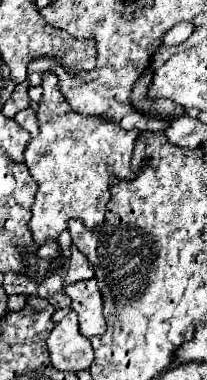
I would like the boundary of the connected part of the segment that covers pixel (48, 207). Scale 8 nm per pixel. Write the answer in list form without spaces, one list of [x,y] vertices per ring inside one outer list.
[[[44,74],[42,88],[44,92],[38,108],[40,134],[30,140],[24,152],[24,162],[38,184],[38,192],[32,206],[32,218],[28,222],[32,232],[32,246],[24,248],[22,256],[26,260],[26,276],[36,282],[40,282],[52,266],[52,260],[38,256],[40,246],[46,240],[58,242],[60,232],[68,228],[68,220],[72,218],[82,220],[88,230],[100,226],[104,222],[104,210],[110,200],[110,178],[136,178],[136,174],[130,170],[130,160],[138,140],[138,132],[124,132],[118,124],[100,118],[84,118],[72,112],[58,90],[58,80],[54,74]]]

